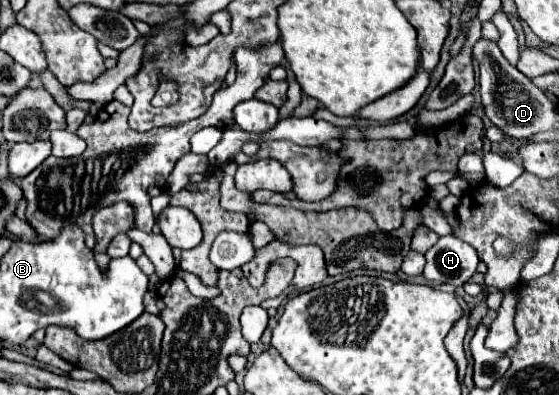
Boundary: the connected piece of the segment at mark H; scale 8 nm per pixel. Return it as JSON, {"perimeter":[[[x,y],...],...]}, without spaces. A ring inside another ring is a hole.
{"perimeter":[[[448,234],[426,252],[424,278],[436,284],[464,286],[474,276],[478,262],[478,254],[470,244]]]}

